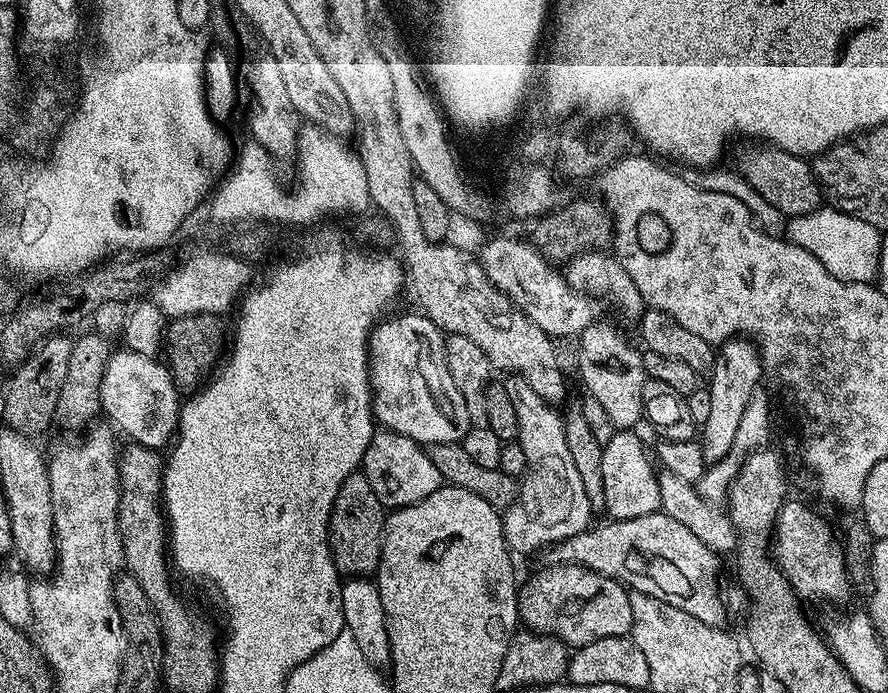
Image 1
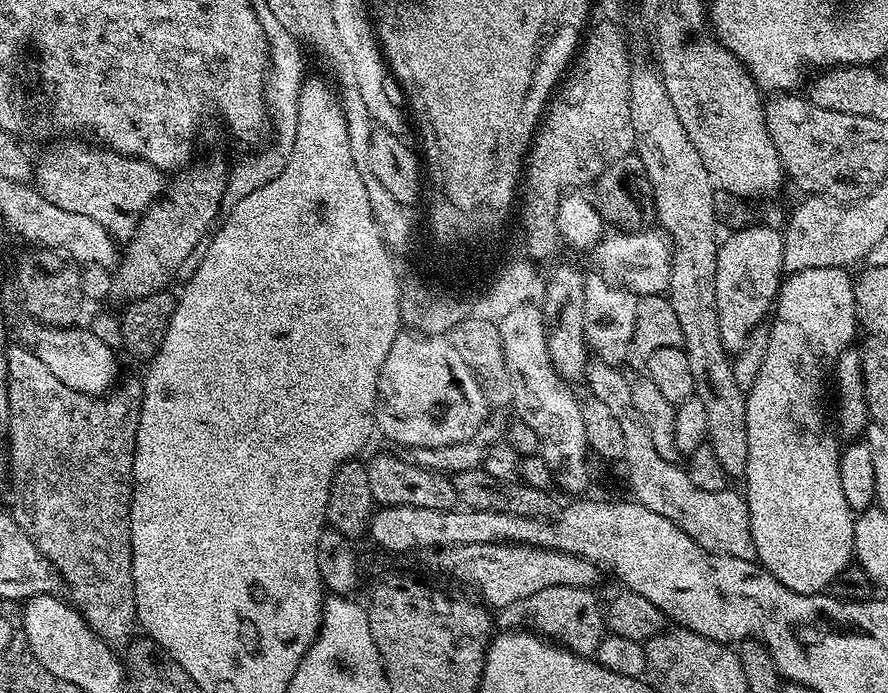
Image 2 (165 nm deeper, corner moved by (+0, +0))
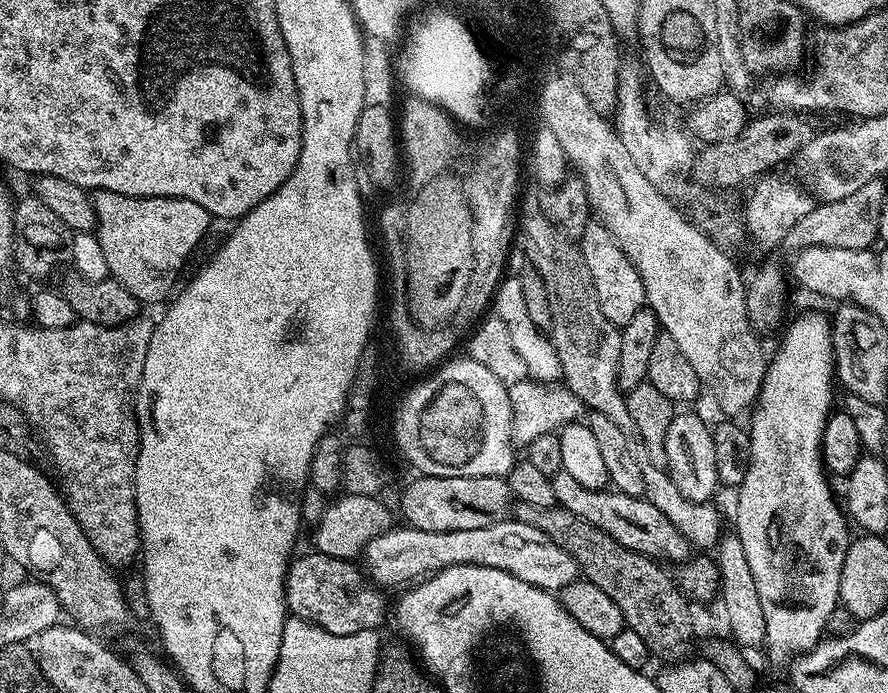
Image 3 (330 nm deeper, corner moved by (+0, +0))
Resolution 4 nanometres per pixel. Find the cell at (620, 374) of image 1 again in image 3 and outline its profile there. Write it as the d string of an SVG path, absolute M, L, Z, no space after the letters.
M599 222L589 223L578 237L578 247L592 279L592 289L596 291L598 306L602 306L602 314L606 314L608 321L617 326L630 322L630 318L634 318L634 314L638 314L638 310L646 304L642 278L635 266L628 261L610 230L606 230L606 226Z

